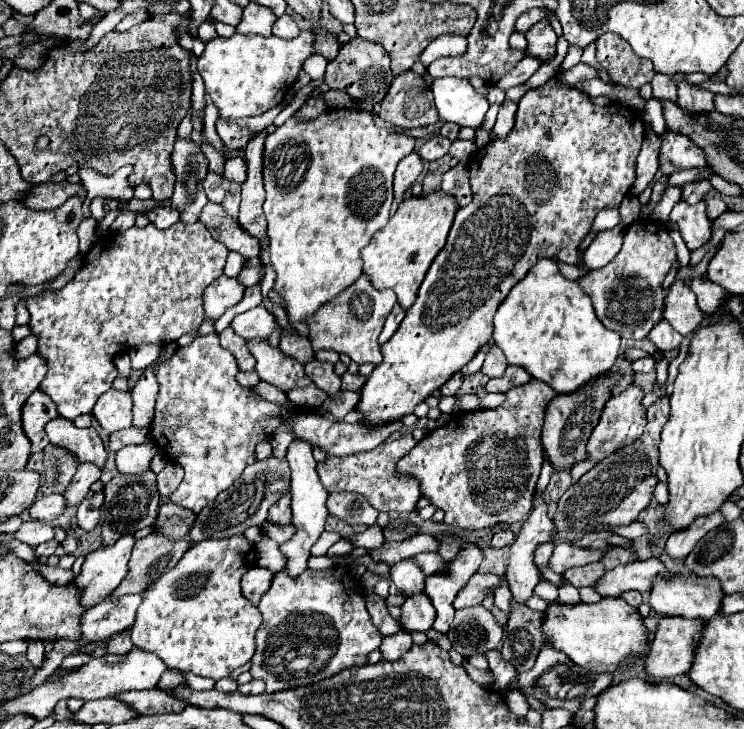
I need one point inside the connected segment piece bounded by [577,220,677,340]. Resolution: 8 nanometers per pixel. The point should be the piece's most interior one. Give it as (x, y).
(626, 294)

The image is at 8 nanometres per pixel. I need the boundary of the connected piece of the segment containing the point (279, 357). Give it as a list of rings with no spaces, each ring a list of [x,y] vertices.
[[[255,338],[255,340],[249,340],[247,344],[249,344],[249,352],[257,360],[255,370],[261,380],[277,386],[277,378],[285,378],[283,390],[299,388],[303,384],[305,370],[303,370],[303,364],[299,364],[295,358],[283,356],[279,348],[269,346],[265,338]]]

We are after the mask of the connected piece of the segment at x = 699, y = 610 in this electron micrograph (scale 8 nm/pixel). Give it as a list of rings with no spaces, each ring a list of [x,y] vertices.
[[[671,574],[669,578],[655,576],[653,586],[651,586],[649,604],[661,616],[683,616],[683,618],[703,618],[703,620],[709,620],[709,618],[713,618],[719,612],[721,598],[723,598],[721,584],[713,576],[699,578],[699,576],[693,576],[693,574],[691,576]]]

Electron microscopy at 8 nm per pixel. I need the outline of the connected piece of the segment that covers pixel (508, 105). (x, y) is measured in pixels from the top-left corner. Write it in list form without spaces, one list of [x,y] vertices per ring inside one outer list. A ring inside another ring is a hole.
[[[505,100],[501,104],[499,116],[497,116],[497,122],[495,122],[495,128],[493,128],[495,138],[505,138],[511,132],[513,122],[515,122],[515,110],[517,110],[517,104],[511,102],[511,100]]]

